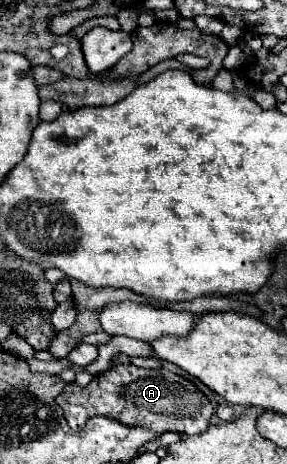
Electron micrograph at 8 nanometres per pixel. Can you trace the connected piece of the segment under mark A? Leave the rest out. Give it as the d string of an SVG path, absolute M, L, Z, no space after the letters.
M123 364L97 374L85 388L79 388L77 384L67 384L57 402L63 408L71 430L81 430L85 426L85 420L93 416L107 416L125 426L149 428L157 434L201 434L209 428L209 420L213 416L211 402L191 380L167 368L145 370Z

